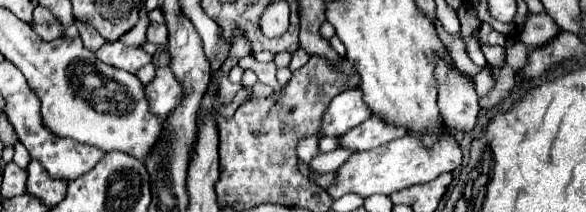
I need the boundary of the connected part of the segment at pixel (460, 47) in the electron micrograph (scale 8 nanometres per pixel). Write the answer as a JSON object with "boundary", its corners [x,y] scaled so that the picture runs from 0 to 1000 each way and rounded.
{"boundary":[[[742,85],[742,132],[746,132],[746,160],[749,160],[753,198],[763,217],[763,236],[766,236],[766,255],[770,255],[770,274],[773,274],[780,330],[811,358],[821,321],[811,311],[811,302],[800,283],[800,264],[797,264],[797,208],[794,208],[790,170],[787,170],[787,160],[766,160],[766,151],[753,123],[753,104],[749,104],[746,85]]]}

